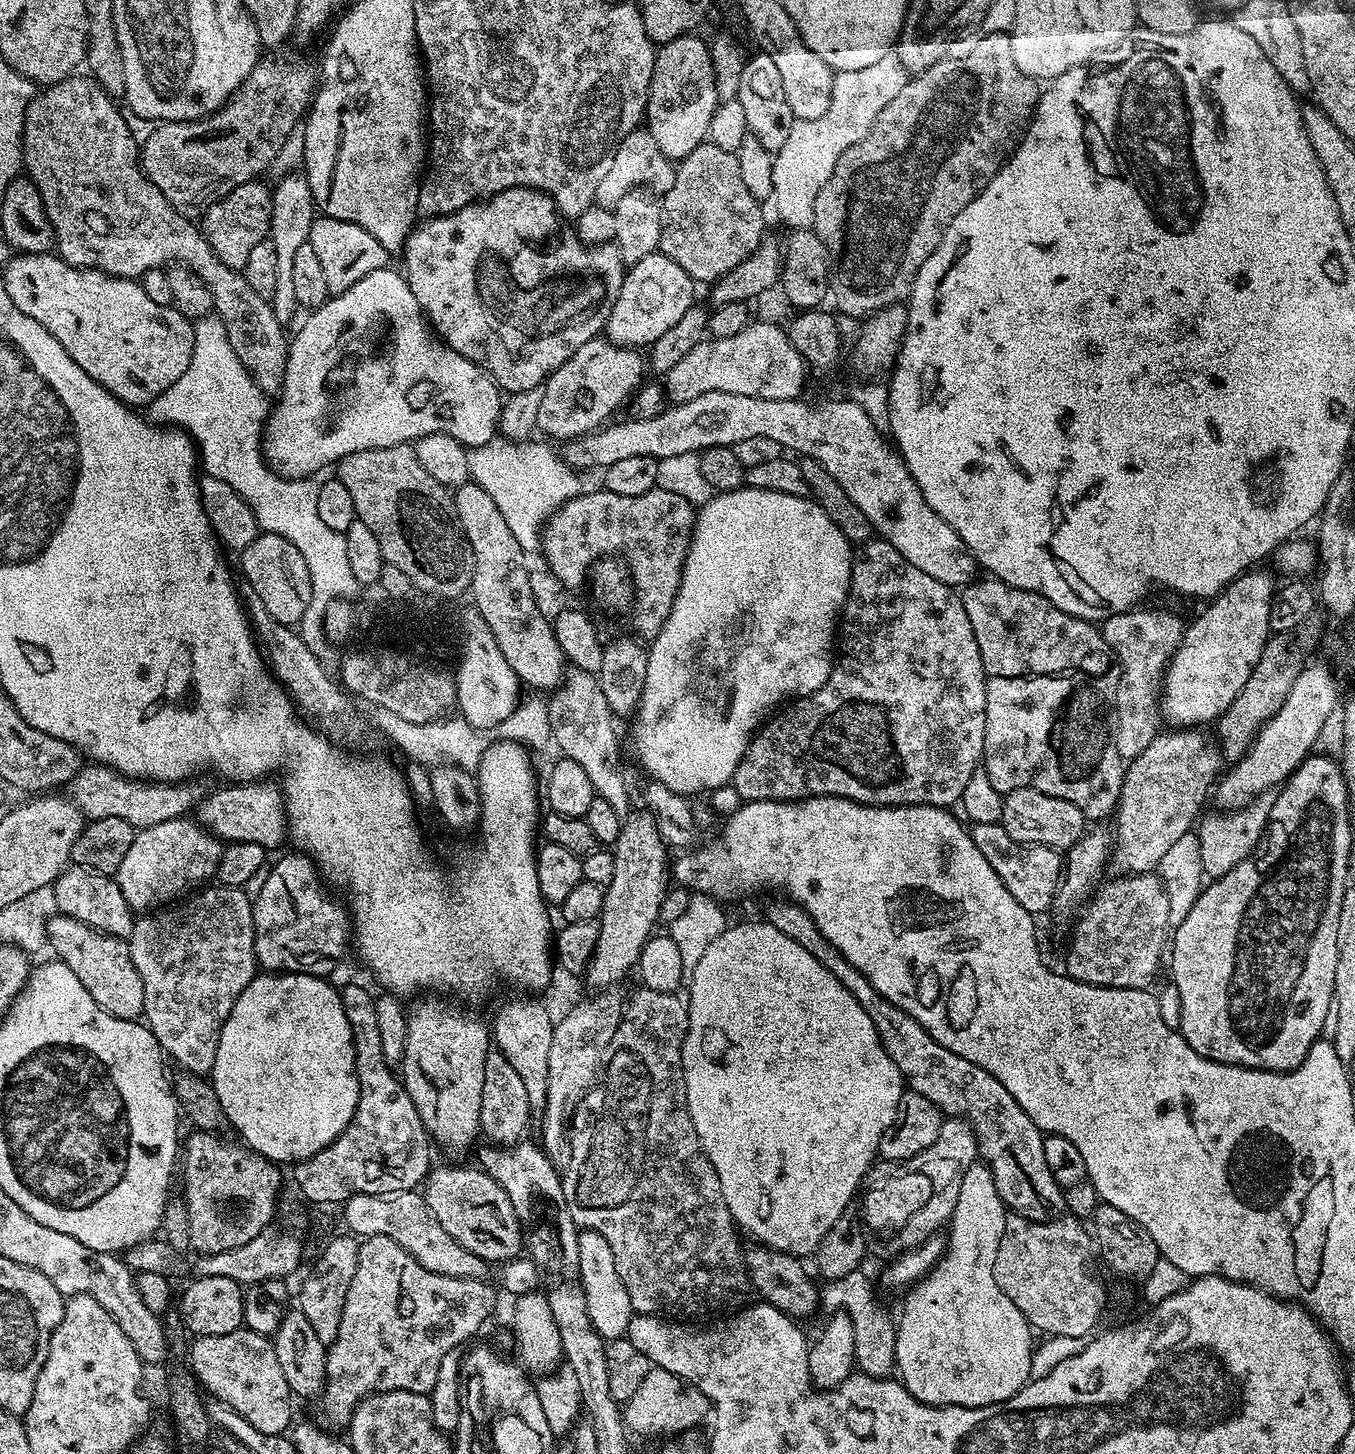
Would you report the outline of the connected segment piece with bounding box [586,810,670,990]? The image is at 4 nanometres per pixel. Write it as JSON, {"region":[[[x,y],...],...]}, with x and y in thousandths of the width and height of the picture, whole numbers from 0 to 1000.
{"region":[[[478,557],[464,558],[460,562],[458,567],[458,573],[453,581],[452,589],[453,590],[453,604],[446,612],[446,622],[441,631],[443,633],[443,642],[441,648],[438,651],[437,661],[434,663],[432,675],[437,681],[449,681],[463,670],[463,668],[469,666],[474,656],[475,651],[477,651],[479,644],[482,643],[487,632],[487,624],[490,620],[490,615],[494,610],[494,591],[493,591],[494,581],[491,580],[486,568],[483,563]]]}

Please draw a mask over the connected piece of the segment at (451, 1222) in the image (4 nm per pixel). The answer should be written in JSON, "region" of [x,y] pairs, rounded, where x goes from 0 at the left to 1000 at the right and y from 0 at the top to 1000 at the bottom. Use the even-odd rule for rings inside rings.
{"region":[[[354,802],[320,803],[311,815],[311,822],[326,846],[329,846],[338,857],[347,860],[347,862],[353,862],[353,865],[361,868],[379,867],[385,863],[388,856],[388,851],[384,845],[385,836],[379,832],[376,821],[373,821],[366,810]]]}

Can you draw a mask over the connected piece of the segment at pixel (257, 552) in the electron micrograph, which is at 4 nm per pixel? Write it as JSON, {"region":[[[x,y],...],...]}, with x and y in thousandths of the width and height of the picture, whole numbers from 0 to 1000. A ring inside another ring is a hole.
{"region":[[[193,365],[185,376],[176,378],[176,382],[179,401],[193,411],[193,417],[196,417],[199,425],[213,431],[221,430],[226,420],[230,417],[230,401],[226,384],[223,384],[220,376],[217,376],[217,373],[211,373],[211,370],[204,366]]]}

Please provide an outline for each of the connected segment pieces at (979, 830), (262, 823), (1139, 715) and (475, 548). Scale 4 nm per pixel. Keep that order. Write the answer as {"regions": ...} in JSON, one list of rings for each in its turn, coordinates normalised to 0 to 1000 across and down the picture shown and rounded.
{"regions":[[[[718,566],[716,574],[719,582],[728,589],[728,593],[739,604],[742,612],[748,615],[748,620],[762,629],[773,627],[776,624],[776,619],[782,611],[782,603],[785,599],[786,592],[783,587],[778,583],[773,583],[768,580],[753,580],[745,574],[742,574],[739,566]]],[[[203,536],[171,538],[165,541],[168,542],[154,544],[143,556],[145,566],[163,579],[187,579],[196,585],[205,583],[207,580],[210,580],[213,574],[213,560],[210,557],[207,540],[201,536]]],[[[841,420],[822,422],[813,429],[815,441],[823,448],[827,458],[822,503],[825,519],[831,524],[843,519],[858,503],[856,479],[859,463],[872,442],[875,431],[875,427],[871,427],[865,421]]],[[[351,331],[339,334],[335,338],[335,346],[337,355],[339,358],[341,365],[350,381],[350,395],[347,405],[348,417],[358,426],[369,448],[387,472],[403,475],[402,476],[413,472],[418,461],[418,455],[412,440],[409,439],[407,428],[401,424],[400,420],[397,420],[397,416],[394,414],[394,409],[391,409],[391,398],[390,397],[391,391],[390,389],[387,389],[388,380],[382,376],[379,367],[376,367],[376,362],[373,362],[373,356],[370,356],[370,351],[368,351],[365,343],[359,340],[356,334]]]]}

